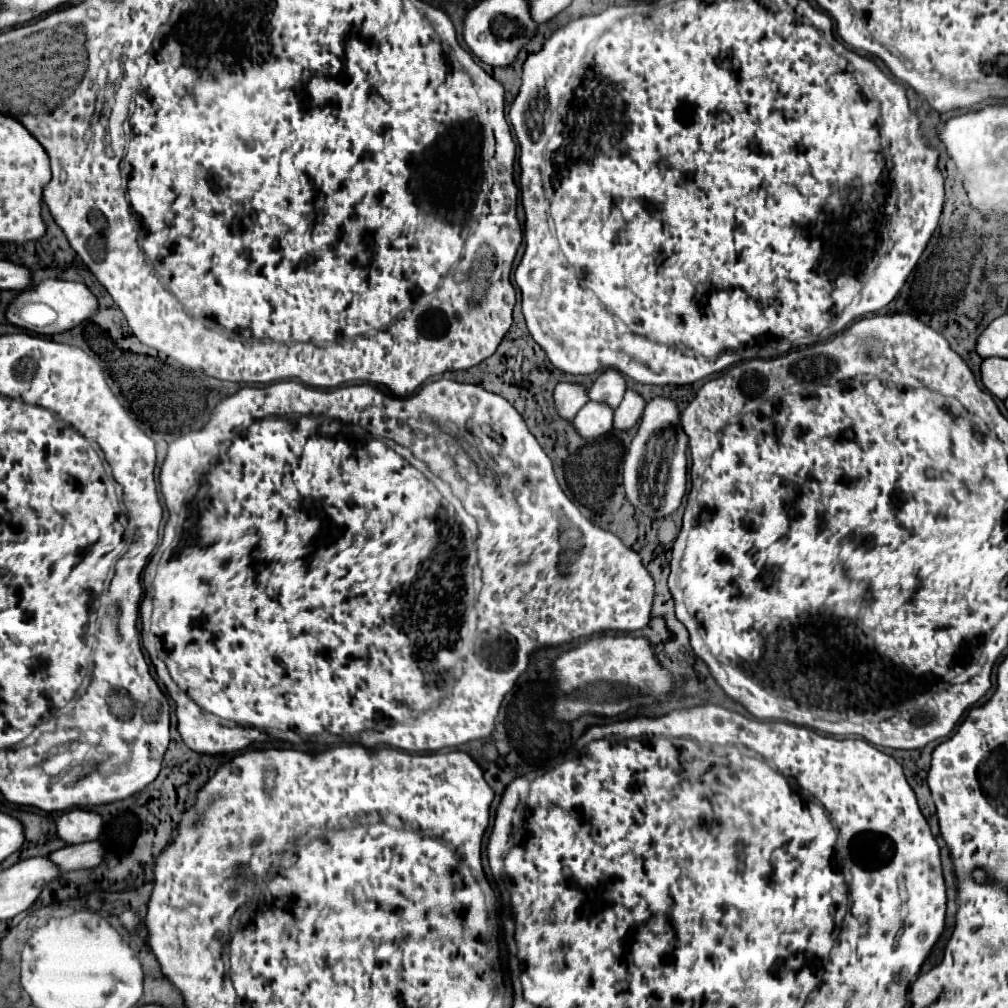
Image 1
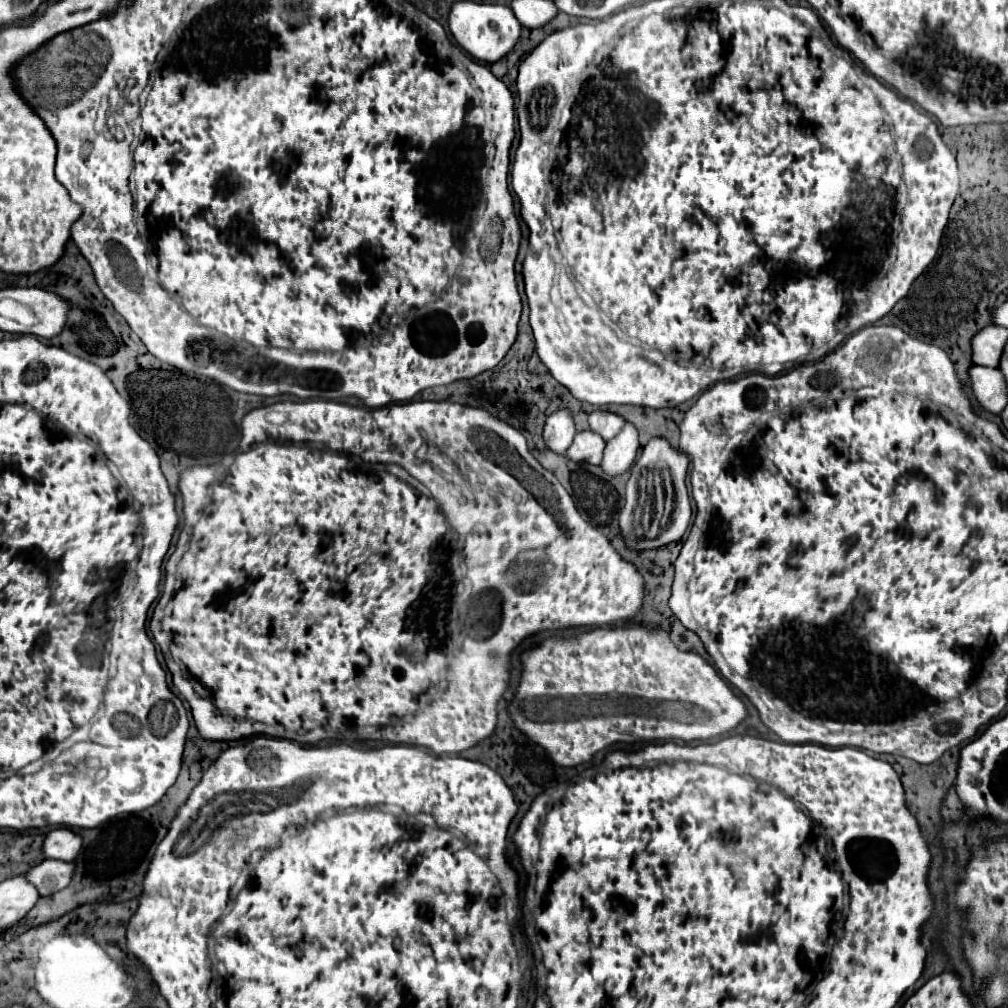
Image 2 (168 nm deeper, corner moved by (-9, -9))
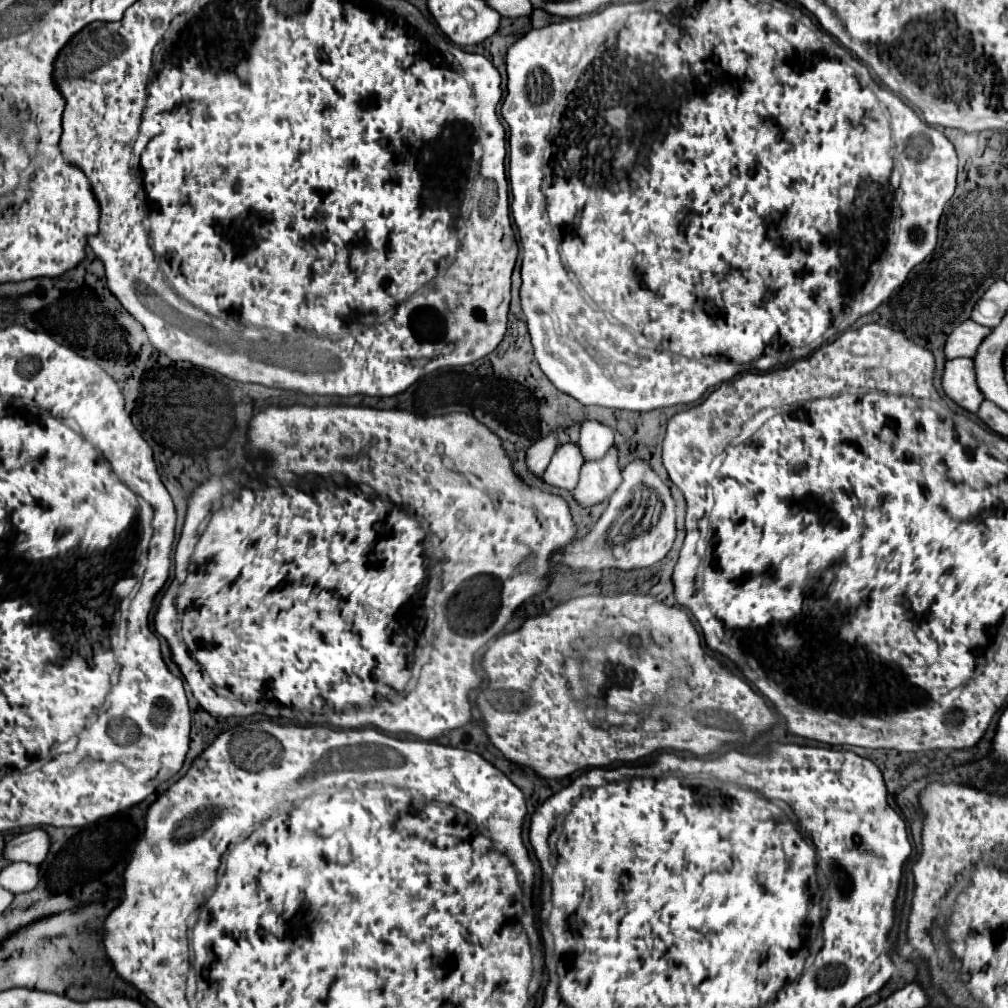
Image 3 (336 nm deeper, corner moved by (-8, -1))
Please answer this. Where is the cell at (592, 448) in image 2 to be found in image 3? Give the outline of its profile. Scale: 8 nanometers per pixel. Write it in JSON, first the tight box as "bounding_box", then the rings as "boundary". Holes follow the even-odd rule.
{"bounding_box":[542,443,584,489],"boundary":[[[564,443],[554,453],[548,469],[544,471],[542,479],[550,487],[558,489],[574,489],[580,479],[580,467],[584,463],[582,451],[576,443]]]}

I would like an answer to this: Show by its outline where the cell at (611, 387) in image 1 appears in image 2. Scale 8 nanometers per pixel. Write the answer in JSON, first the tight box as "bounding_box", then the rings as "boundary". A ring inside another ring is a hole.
{"bounding_box":[589,411,625,441],"boundary":[[[593,411],[589,415],[589,429],[593,433],[599,433],[603,437],[603,441],[611,441],[611,437],[615,437],[619,433],[619,429],[623,429],[623,425],[625,425],[623,417],[615,415],[615,413]]]}

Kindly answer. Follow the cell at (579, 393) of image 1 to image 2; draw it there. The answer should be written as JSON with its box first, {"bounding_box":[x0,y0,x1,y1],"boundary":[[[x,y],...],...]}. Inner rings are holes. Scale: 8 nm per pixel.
{"bounding_box":[543,409,575,455],"boundary":[[[559,409],[547,417],[543,427],[543,441],[545,447],[557,455],[565,453],[575,437],[575,423],[569,409]]]}

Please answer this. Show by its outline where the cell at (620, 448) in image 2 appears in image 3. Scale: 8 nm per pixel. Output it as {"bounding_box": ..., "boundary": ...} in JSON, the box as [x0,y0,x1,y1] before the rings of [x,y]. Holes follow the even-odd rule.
{"bounding_box":[572,445,622,507],"boundary":[[[612,445],[602,459],[586,461],[582,465],[580,483],[572,495],[582,507],[588,507],[608,499],[620,483],[622,471],[618,467],[618,445]]]}

